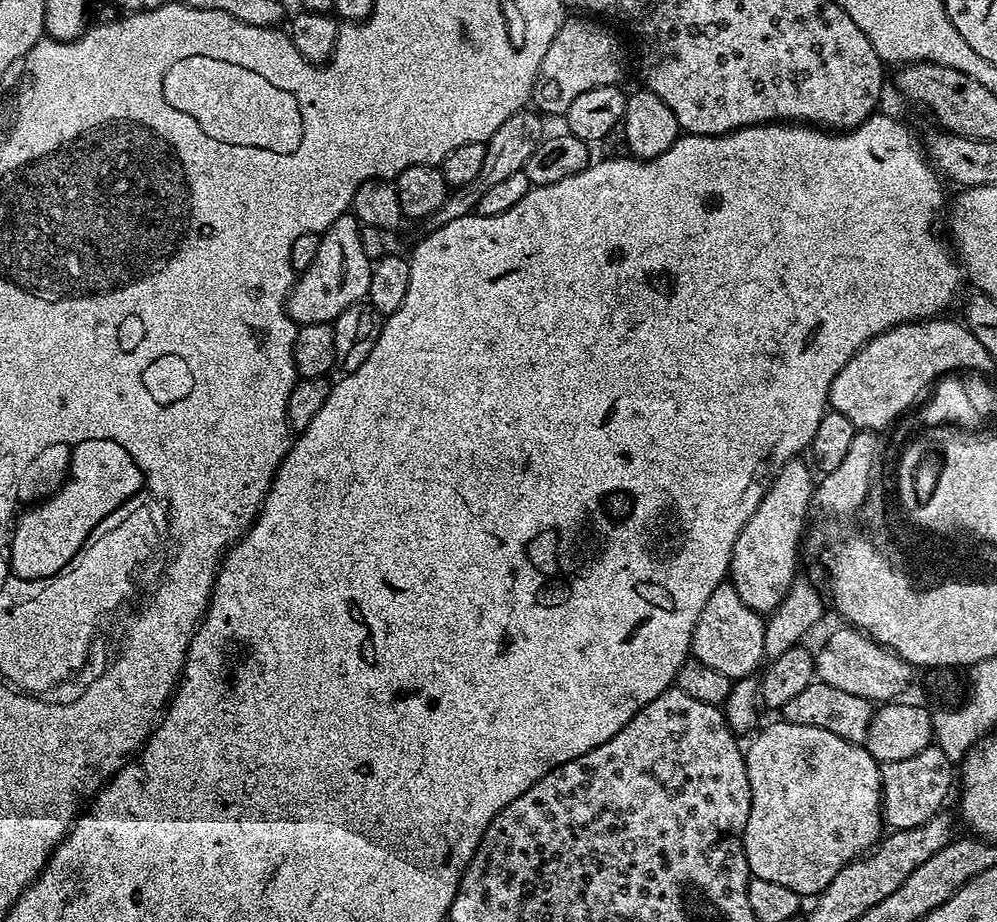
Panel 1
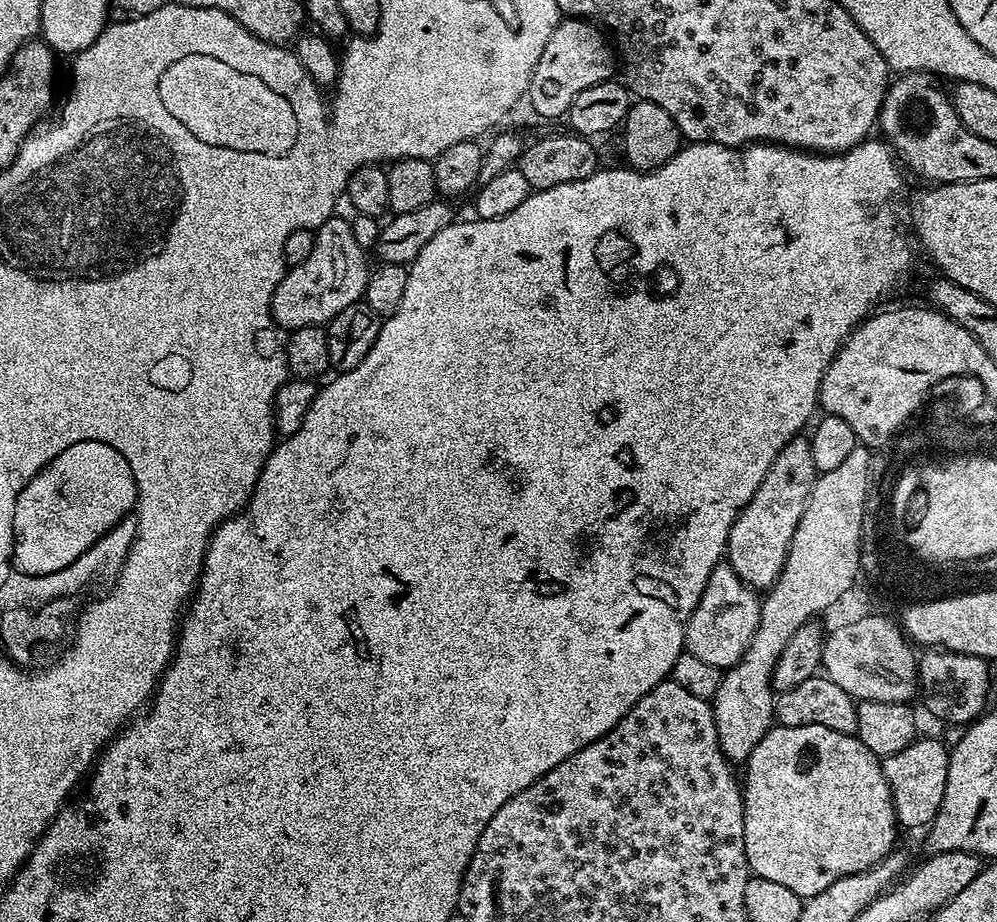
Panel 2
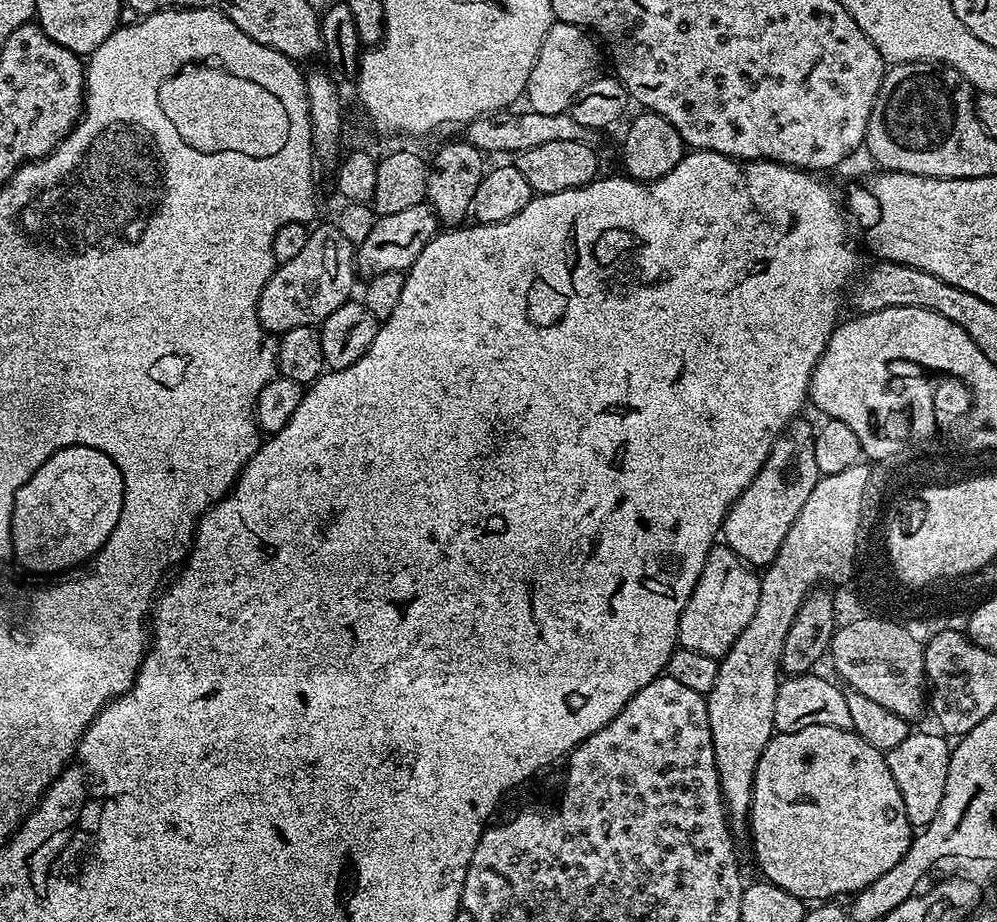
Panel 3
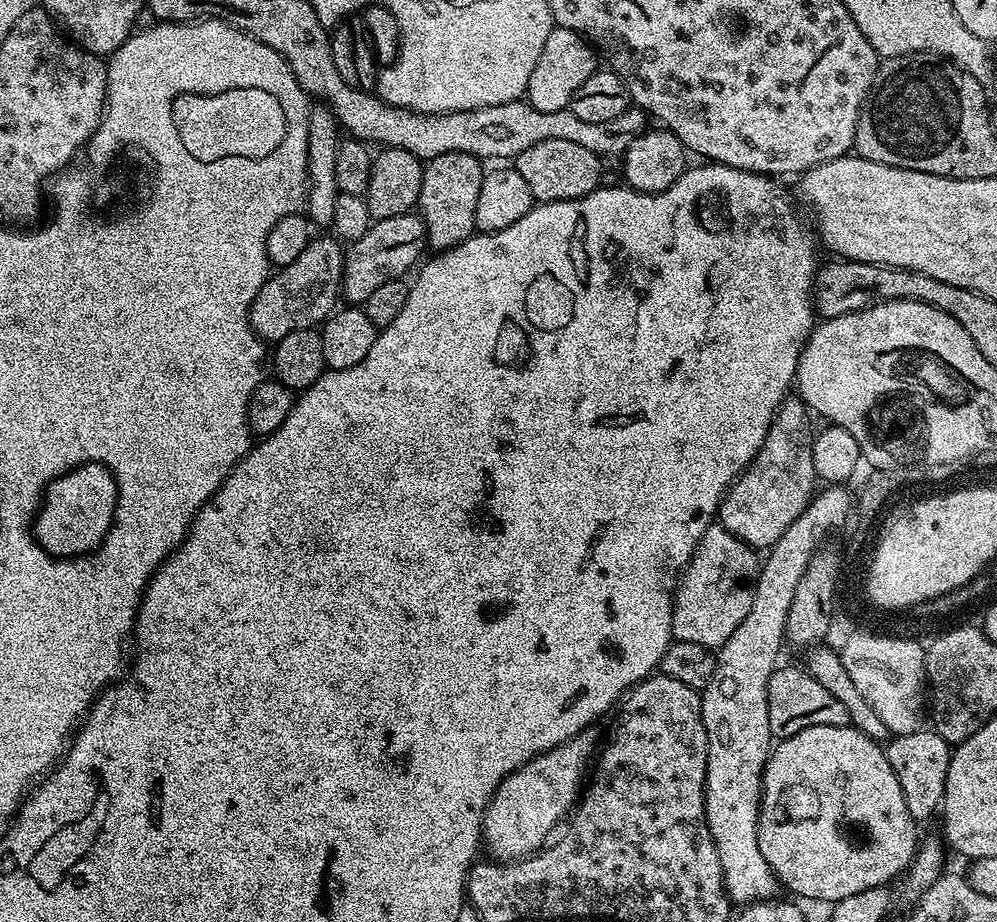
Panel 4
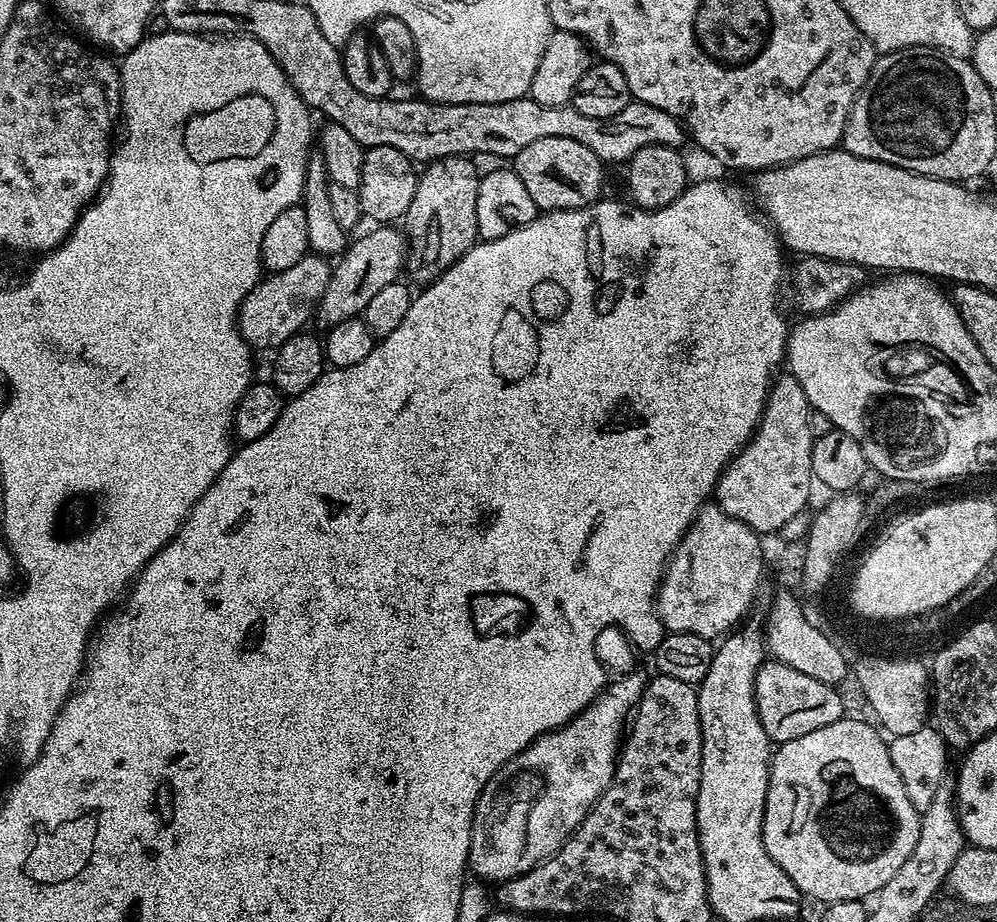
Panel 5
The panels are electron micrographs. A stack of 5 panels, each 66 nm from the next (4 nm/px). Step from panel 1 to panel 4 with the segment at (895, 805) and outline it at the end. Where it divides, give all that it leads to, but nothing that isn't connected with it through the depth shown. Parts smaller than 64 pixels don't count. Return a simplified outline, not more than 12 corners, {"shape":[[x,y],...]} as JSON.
{"shape":[[934,730],[893,735],[888,761],[917,822],[941,811],[952,748]]}

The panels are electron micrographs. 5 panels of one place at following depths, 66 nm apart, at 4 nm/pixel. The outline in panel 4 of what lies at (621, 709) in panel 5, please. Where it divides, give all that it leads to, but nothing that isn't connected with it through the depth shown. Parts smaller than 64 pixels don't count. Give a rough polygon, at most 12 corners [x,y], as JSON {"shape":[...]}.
{"shape":[[579,732],[498,786],[493,861],[523,860],[575,809],[600,737]]}

